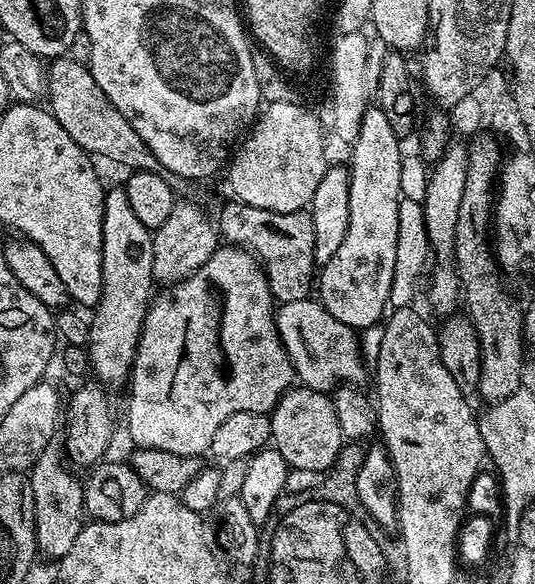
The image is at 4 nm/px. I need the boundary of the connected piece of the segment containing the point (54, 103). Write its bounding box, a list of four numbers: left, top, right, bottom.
[44,57,191,193]

